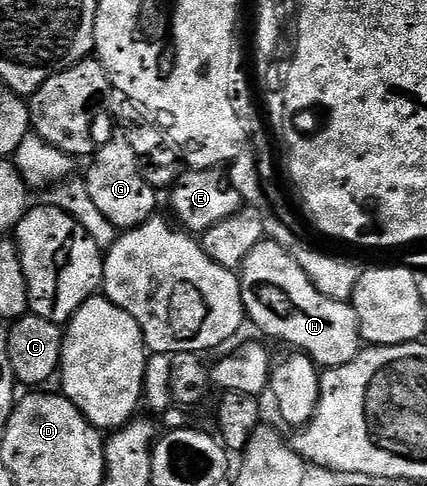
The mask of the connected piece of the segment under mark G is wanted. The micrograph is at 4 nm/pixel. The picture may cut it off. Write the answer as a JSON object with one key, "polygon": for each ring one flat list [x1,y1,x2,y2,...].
{"polygon":[[116,137,108,144,101,146,96,154,91,156,88,175,83,176,84,183,90,189,90,198,98,205,102,217,116,227,117,232,123,233,142,225,147,219,153,218,156,211,157,188,142,177,142,169,134,149,130,149,130,141]]}

